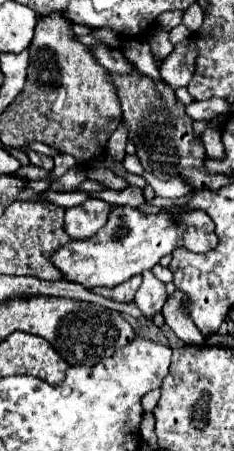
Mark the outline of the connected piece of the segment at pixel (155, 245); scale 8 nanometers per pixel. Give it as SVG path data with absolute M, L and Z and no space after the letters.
M118 206L110 212L108 224L90 240L72 240L58 248L52 256L56 268L62 270L64 280L80 282L86 288L108 286L114 288L128 278L152 270L162 256L176 248L190 252L208 252L218 244L214 222L204 210L180 210L178 214L164 208L158 214L140 214L138 208Z

